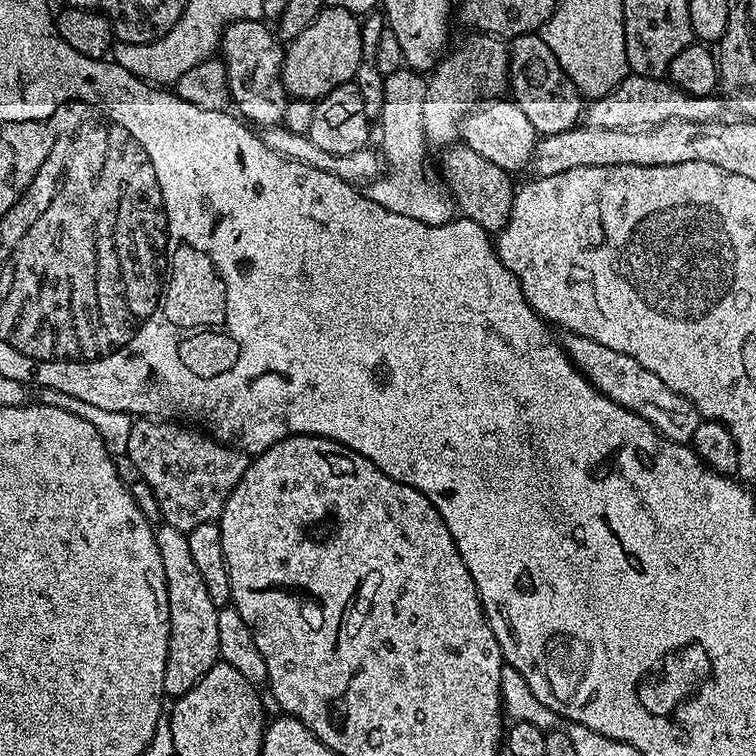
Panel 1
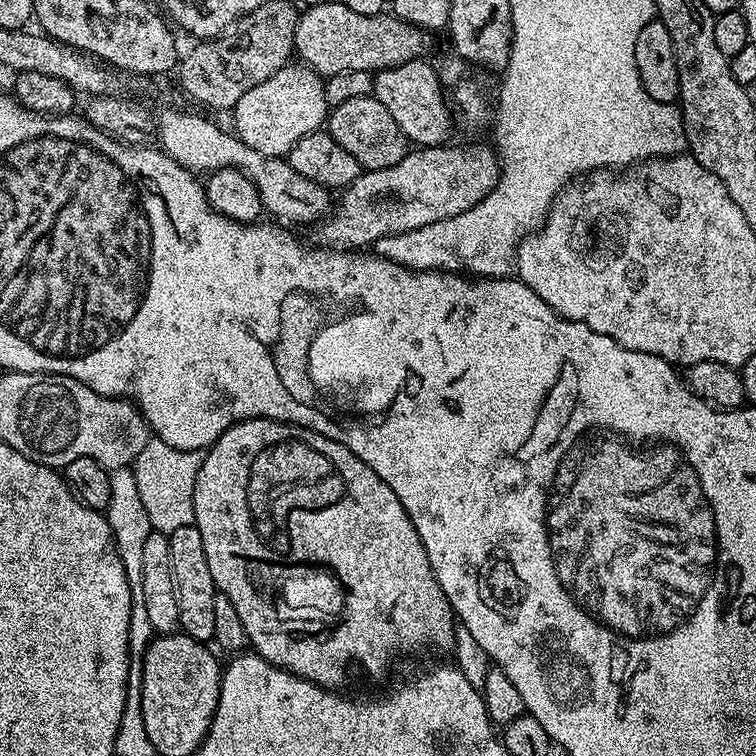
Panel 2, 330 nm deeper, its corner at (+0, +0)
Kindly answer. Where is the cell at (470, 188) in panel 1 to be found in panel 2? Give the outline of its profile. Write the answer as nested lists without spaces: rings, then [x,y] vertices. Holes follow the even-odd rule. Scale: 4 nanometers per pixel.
[[[373,95],[347,99],[341,105],[329,111],[326,130],[347,150],[364,170],[382,170],[386,166],[394,166],[402,162],[402,158],[410,151],[410,141],[398,130],[398,122],[394,122],[386,111],[386,106],[378,102]]]

